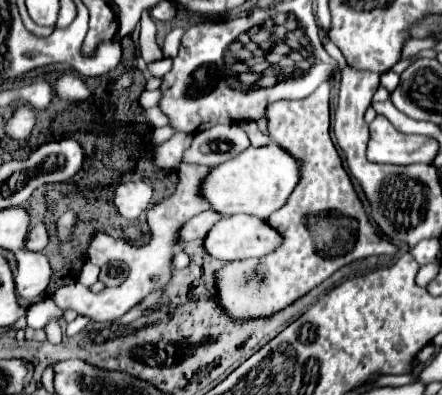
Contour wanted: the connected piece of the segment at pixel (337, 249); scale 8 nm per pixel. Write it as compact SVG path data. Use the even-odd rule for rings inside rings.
M324 82L304 100L278 100L266 106L266 120L268 120L268 136L278 142L278 146L284 146L284 150L298 158L300 164L300 180L298 188L290 194L288 202L276 210L270 218L266 218L266 224L274 226L278 234L282 234L282 246L274 250L274 254L262 256L262 258L248 258L248 260L236 260L228 262L222 270L214 272L214 284L218 286L218 302L222 302L222 308L230 314L234 320L254 320L254 318L268 318L290 304L294 304L298 298L308 294L312 288L322 284L326 278L330 278L336 270L342 266L368 258L368 256L394 256L396 246L382 240L374 226L368 222L368 216L358 200L358 194L350 182L350 176L342 168L342 160L330 140L330 108L328 108L328 96L330 86Z

